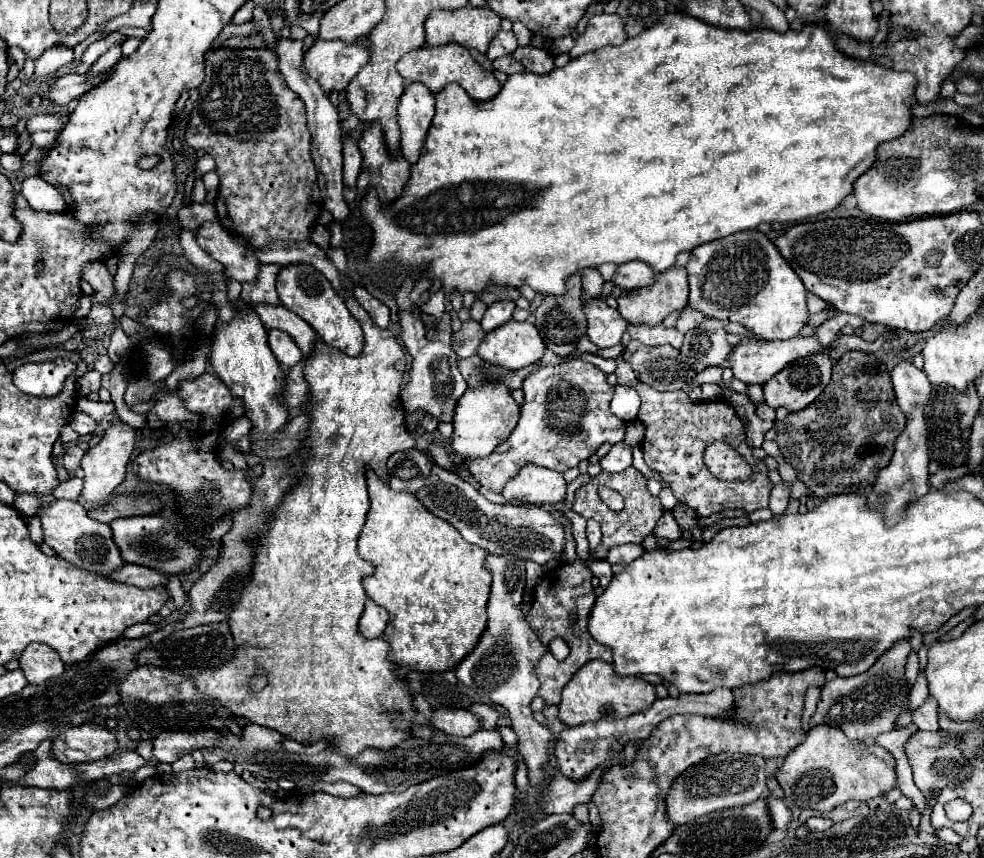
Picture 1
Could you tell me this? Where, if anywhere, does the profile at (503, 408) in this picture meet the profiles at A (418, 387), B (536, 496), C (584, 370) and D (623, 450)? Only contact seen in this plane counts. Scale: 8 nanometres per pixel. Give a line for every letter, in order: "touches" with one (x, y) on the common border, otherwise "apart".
A: touches (456, 404)
B: apart
C: touches (500, 442)
D: apart

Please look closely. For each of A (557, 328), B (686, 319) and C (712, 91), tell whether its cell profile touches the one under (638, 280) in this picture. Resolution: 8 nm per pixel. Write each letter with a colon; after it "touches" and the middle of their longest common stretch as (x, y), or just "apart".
A: apart
B: apart
C: touches (640, 261)

